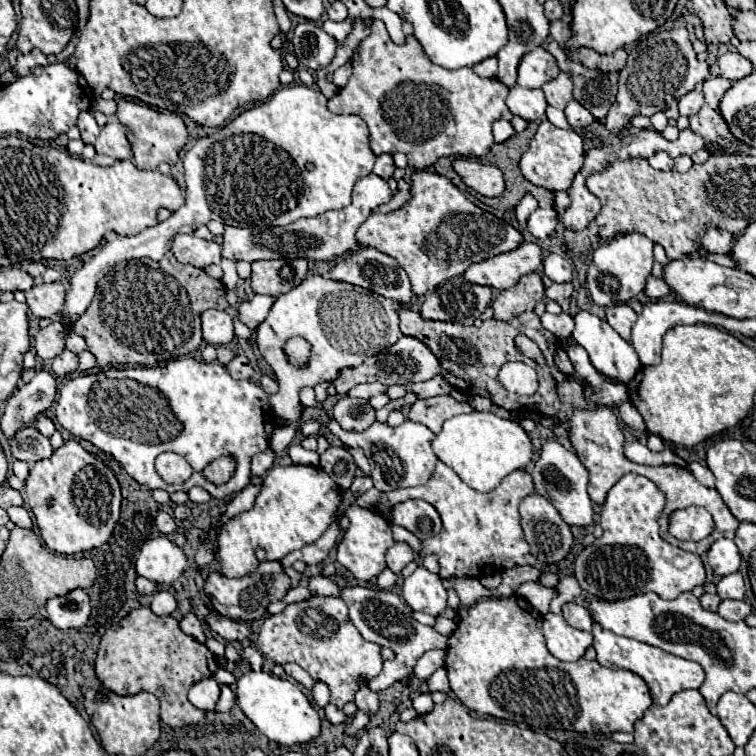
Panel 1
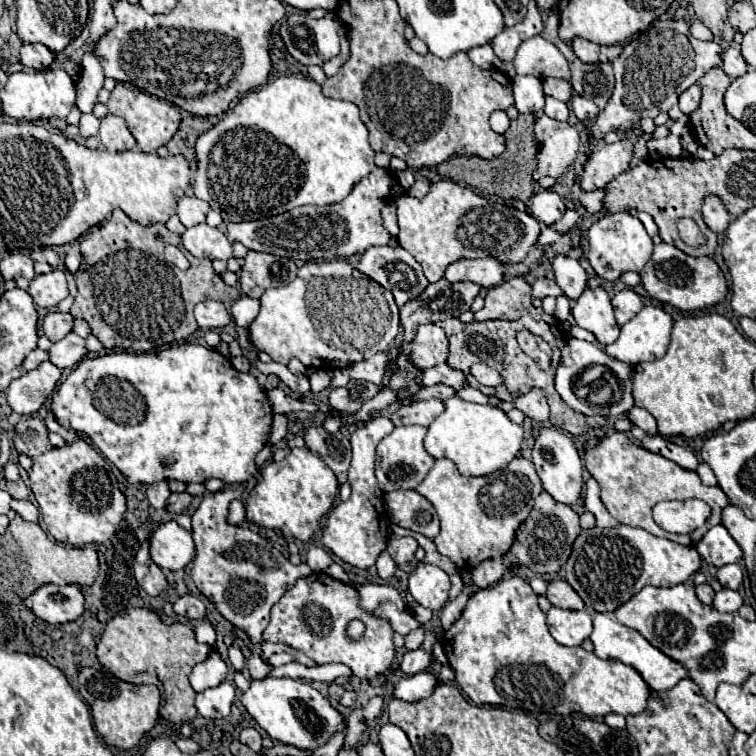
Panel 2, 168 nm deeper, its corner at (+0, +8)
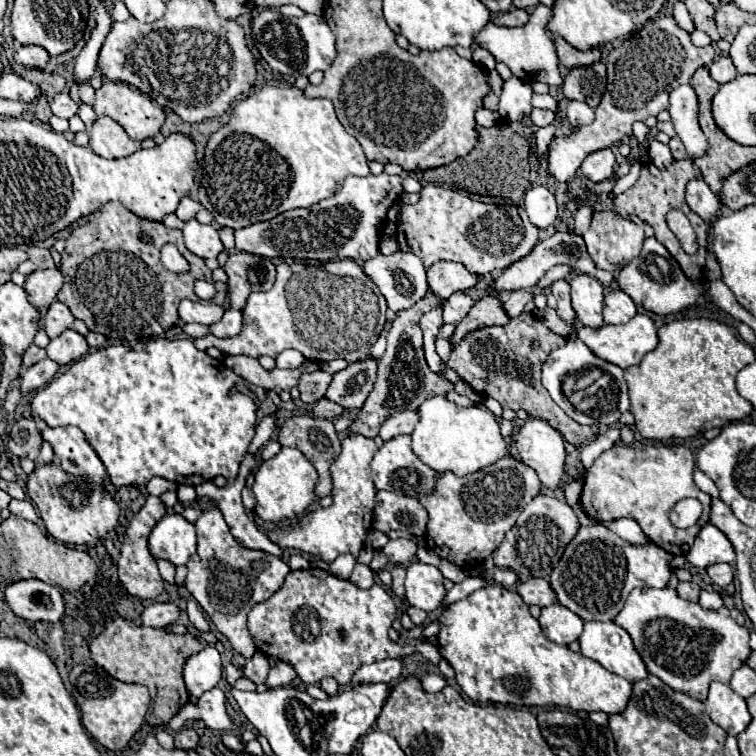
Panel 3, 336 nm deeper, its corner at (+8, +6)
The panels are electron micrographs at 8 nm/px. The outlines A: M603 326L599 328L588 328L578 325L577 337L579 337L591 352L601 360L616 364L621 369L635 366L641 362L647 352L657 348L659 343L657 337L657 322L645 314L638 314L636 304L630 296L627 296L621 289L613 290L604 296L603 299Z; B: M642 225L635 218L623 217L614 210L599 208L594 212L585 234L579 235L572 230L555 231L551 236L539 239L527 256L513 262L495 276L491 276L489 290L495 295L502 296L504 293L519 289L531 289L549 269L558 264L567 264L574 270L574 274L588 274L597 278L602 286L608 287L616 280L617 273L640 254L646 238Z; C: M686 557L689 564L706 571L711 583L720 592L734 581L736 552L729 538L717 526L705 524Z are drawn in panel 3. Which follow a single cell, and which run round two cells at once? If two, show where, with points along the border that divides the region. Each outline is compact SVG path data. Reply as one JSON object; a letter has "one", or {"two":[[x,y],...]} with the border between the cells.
{"A":{"two":[[637,314],[635,313],[626,322],[621,324],[604,323]]},"B":{"two":[[582,235],[588,255],[592,261],[601,269],[616,274]]},"C":{"two":[[732,566],[725,562],[717,562],[712,563],[704,570]]}}

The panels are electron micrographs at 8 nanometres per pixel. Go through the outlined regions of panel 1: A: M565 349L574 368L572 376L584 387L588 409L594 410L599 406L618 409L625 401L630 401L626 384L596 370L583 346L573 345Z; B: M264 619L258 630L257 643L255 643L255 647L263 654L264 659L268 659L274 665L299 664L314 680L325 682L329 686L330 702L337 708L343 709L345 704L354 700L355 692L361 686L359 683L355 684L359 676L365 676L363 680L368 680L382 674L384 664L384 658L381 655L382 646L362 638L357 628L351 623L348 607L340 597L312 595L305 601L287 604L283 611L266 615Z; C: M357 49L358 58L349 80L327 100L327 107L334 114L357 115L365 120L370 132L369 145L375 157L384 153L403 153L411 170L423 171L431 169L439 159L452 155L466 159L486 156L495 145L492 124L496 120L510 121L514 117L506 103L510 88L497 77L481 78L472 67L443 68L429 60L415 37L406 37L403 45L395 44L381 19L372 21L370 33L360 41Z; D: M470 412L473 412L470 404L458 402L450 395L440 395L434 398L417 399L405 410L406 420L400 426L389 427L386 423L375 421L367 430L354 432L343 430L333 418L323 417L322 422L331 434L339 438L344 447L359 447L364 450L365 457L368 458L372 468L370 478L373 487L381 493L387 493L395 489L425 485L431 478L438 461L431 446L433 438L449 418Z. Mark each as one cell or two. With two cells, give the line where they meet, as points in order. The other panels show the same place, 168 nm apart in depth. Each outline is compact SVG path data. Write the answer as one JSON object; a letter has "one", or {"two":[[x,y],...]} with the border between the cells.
{"A":"one","B":"one","C":"one","D":{"two":[[406,420],[409,419],[426,425],[435,434]]}}

